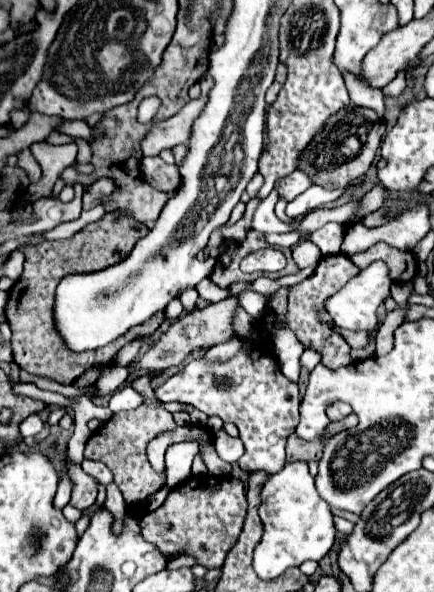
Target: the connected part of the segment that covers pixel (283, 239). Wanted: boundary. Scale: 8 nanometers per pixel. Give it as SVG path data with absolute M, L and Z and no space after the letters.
M290 232L290 234L266 234L266 242L270 244L270 246L294 246L294 244L298 244L300 240L298 240L298 236L300 236L302 232Z

